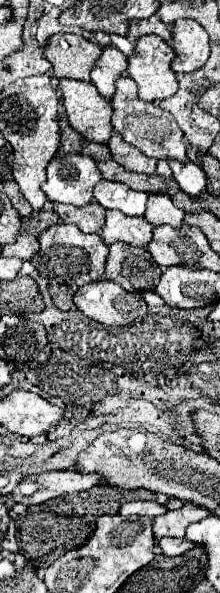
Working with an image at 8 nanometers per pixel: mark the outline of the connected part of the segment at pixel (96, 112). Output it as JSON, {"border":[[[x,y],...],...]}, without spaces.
{"border":[[[60,89],[62,91],[62,101],[66,107],[66,115],[68,115],[68,123],[80,133],[84,135],[88,141],[94,143],[106,143],[110,139],[112,133],[112,107],[110,101],[104,101],[104,97],[96,91],[96,89]]]}

